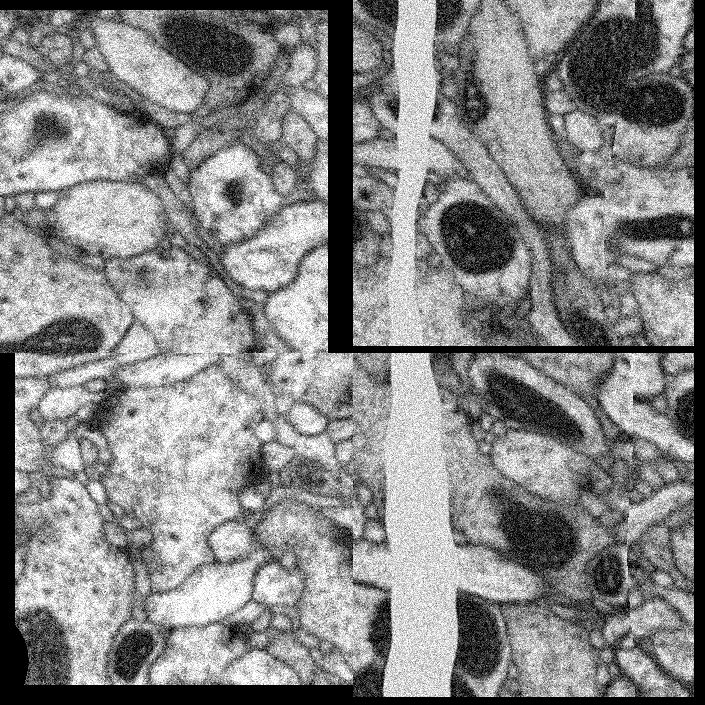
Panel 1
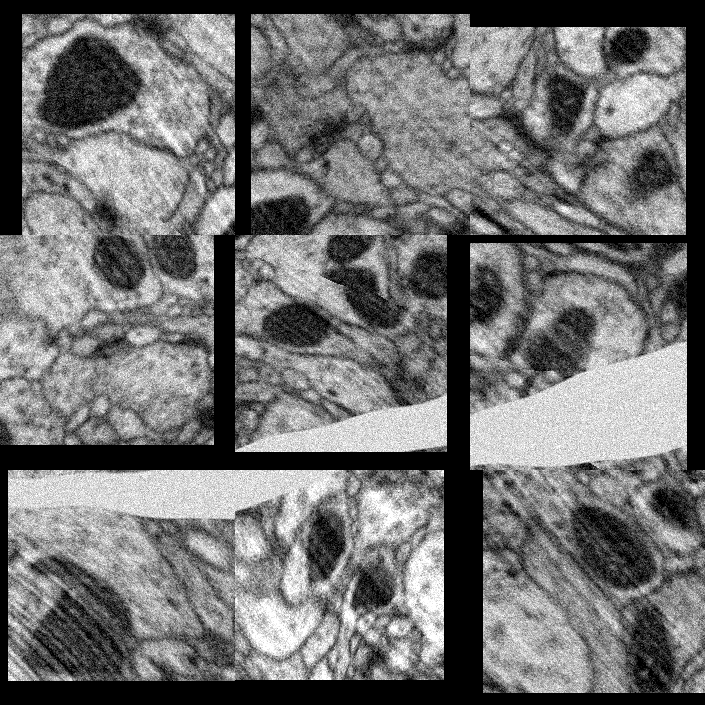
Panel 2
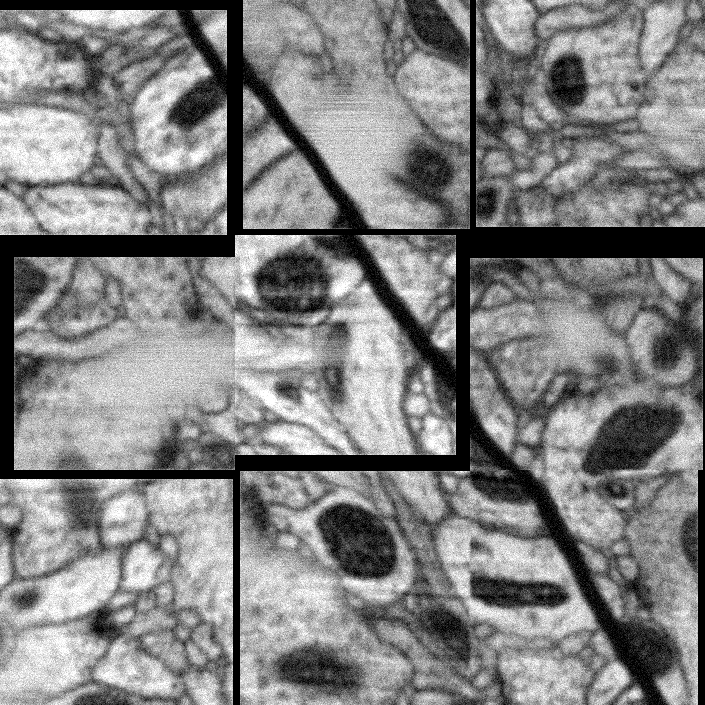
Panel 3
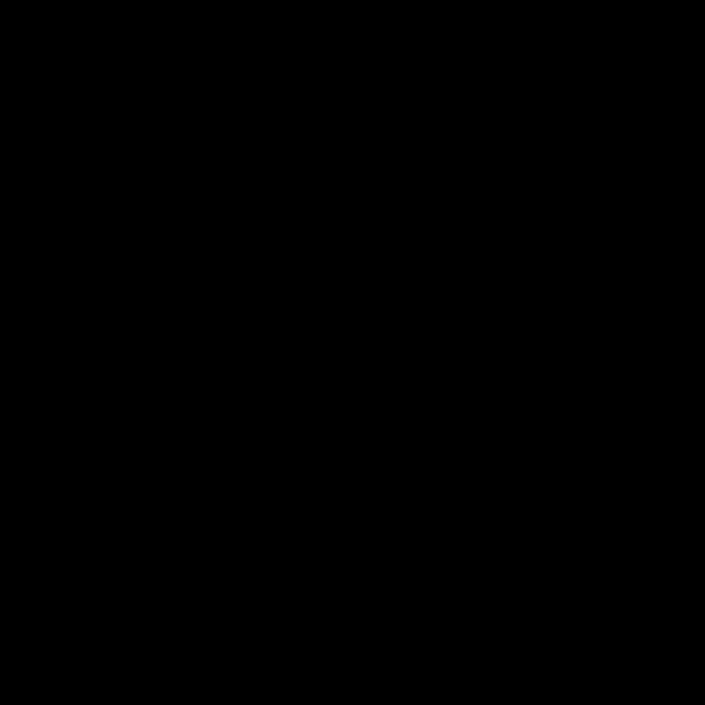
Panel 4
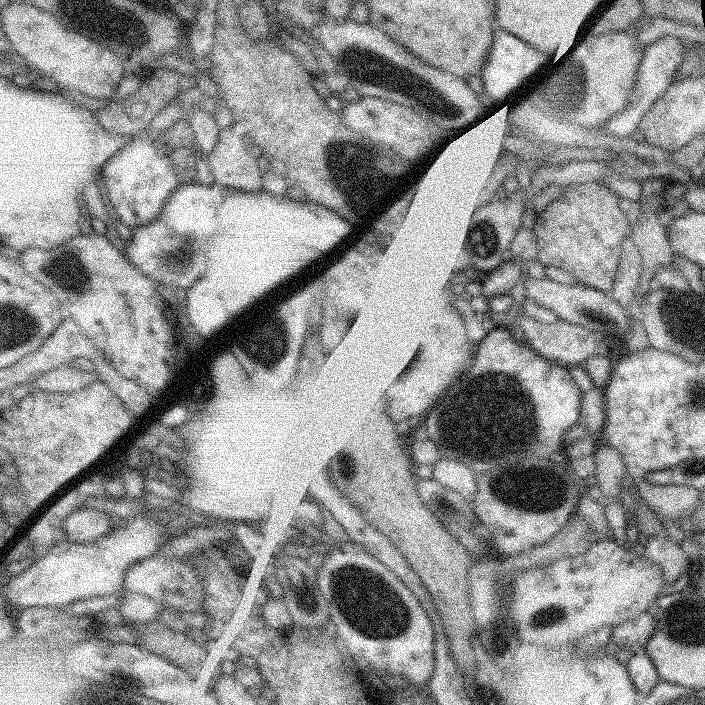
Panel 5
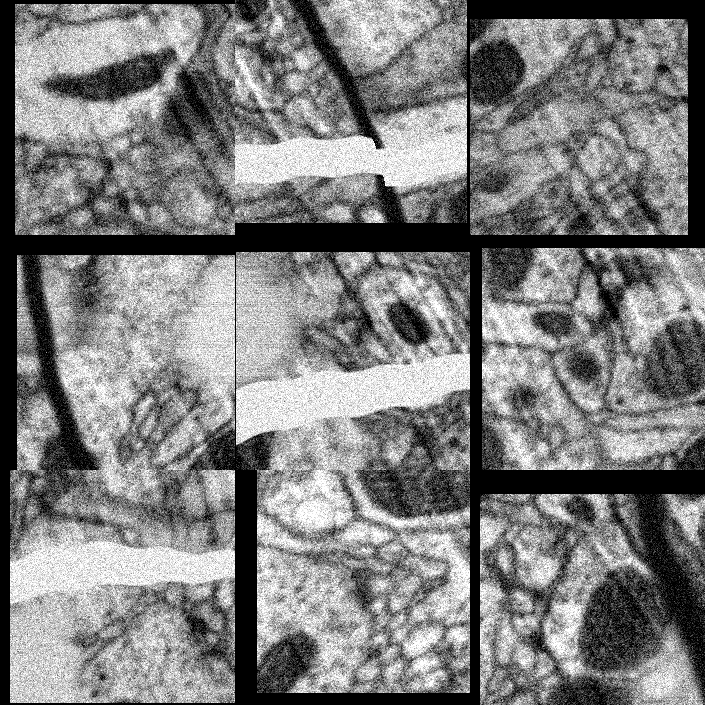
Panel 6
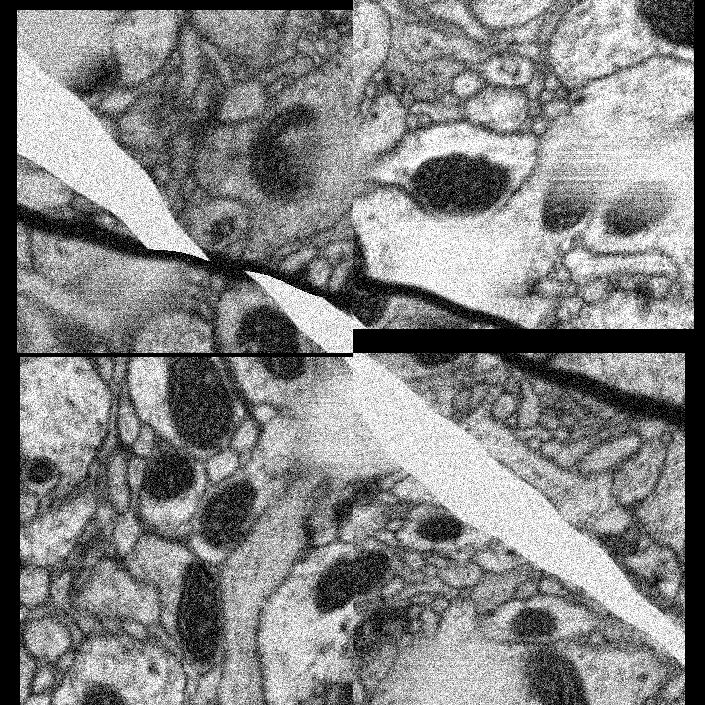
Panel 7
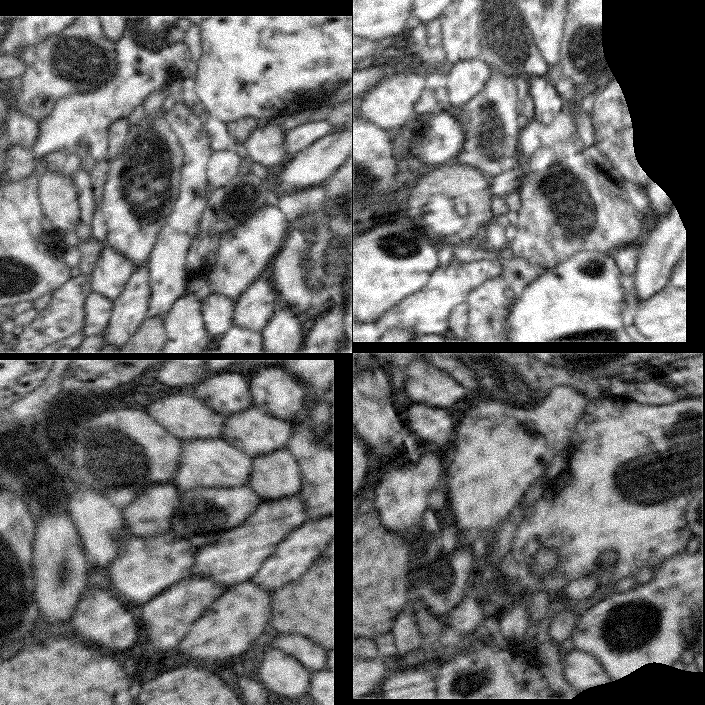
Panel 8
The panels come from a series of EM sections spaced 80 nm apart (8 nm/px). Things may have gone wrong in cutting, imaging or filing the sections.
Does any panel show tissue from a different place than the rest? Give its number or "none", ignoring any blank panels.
8

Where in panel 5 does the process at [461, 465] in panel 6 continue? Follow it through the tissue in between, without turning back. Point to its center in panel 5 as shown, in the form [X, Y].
[122, 312]

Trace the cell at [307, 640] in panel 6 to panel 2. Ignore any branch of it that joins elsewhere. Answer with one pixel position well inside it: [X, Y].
[172, 378]

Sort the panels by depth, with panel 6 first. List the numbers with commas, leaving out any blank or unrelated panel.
6, 3, 1, 5, 7, 2

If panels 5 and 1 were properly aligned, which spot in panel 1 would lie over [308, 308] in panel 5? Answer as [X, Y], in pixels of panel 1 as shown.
[502, 688]

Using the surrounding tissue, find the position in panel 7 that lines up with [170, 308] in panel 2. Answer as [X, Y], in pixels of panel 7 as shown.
[567, 271]

